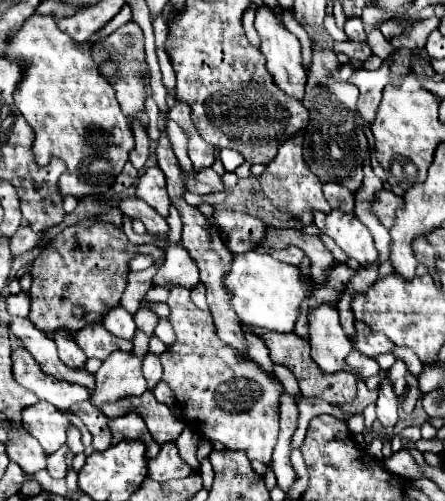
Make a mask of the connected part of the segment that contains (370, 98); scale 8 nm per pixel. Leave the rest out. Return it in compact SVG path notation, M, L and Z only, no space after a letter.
M385 59L383 65L377 71L357 69L349 77L349 83L355 85L361 91L359 101L357 101L357 113L367 123L371 123L375 119L375 113L377 113L377 107L379 107L379 101L381 101L381 93L389 83L389 77L391 77L389 63L391 63L391 59Z

